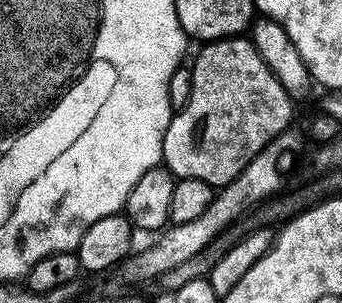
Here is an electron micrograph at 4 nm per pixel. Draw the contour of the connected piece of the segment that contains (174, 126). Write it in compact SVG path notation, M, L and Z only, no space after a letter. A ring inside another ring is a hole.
M235 36L233 38L216 38L212 42L205 43L201 48L203 50L195 56L194 62L192 61L192 96L188 96L188 104L181 106L177 113L171 117L168 128L164 132L162 162L166 169L174 175L175 179L191 178L192 180L204 180L210 186L221 188L227 186L233 178L238 178L242 169L244 169L271 140L283 134L285 130L291 129L292 122L290 122L290 117L294 114L295 103L292 101L290 94L284 92L280 80L276 80L276 76L272 76L268 64L264 64L260 52L256 52L254 43L250 41L249 37Z

